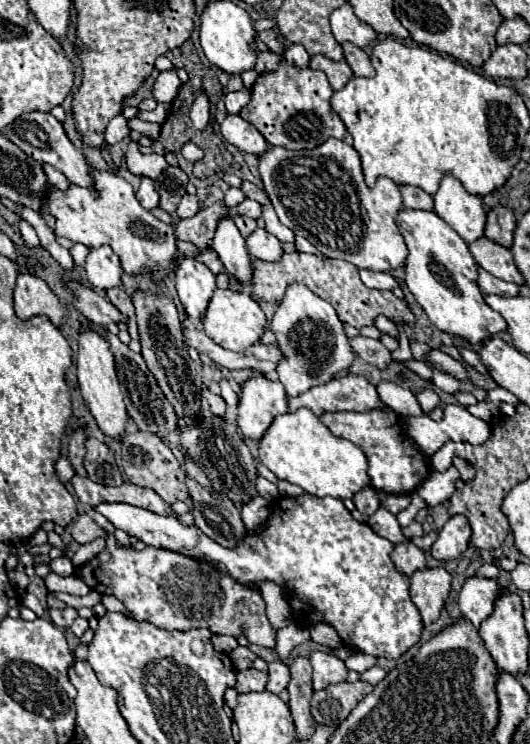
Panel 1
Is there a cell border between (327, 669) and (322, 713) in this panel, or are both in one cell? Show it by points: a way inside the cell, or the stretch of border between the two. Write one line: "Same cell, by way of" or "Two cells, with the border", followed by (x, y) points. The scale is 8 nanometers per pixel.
Two cells, with the border (315, 691), (323, 690), (324, 688), (331, 686), (332, 684), (339, 684), (340, 682), (346, 681)

